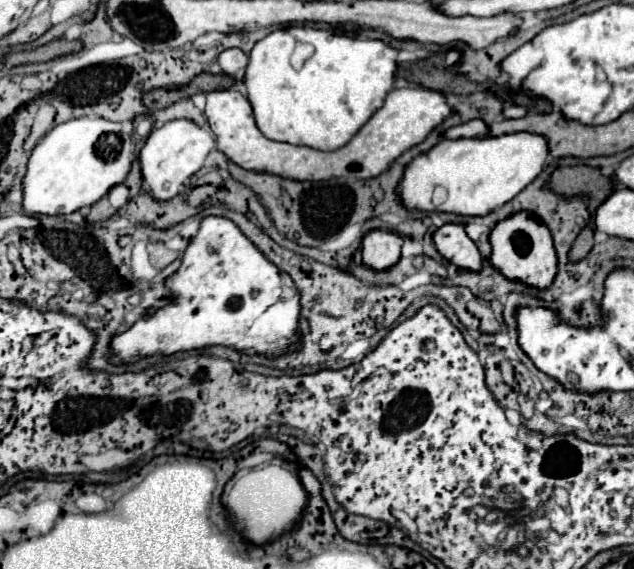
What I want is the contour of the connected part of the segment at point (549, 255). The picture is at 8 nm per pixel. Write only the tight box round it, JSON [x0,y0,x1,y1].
[489,212,557,288]

